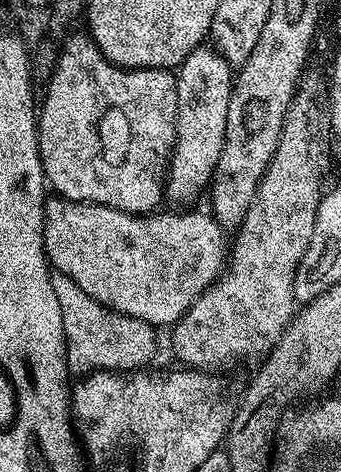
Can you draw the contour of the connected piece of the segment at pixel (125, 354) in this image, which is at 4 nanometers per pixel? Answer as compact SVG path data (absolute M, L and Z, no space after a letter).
M52 270L50 275L63 318L65 356L72 376L84 377L96 371L125 373L149 364L157 347L157 333L149 323L110 311L83 292L65 273Z

